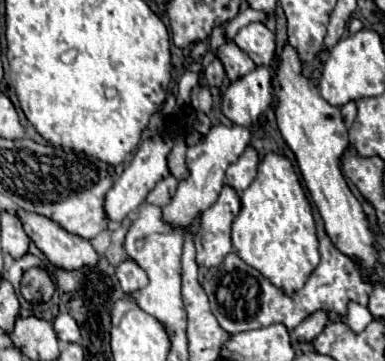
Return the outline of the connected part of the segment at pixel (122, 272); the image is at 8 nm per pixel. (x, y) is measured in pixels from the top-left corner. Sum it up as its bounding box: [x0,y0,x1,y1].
[115,260,149,294]

